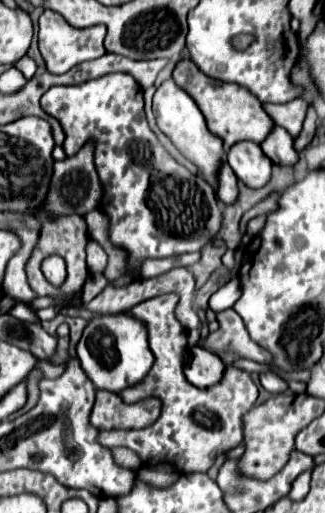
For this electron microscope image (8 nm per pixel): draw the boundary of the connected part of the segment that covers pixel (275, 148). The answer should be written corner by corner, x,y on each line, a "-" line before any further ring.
274,126
270,130
270,136
266,136
266,140
260,144
260,148
276,164
292,166
298,162
298,152
294,150
294,140
282,126

